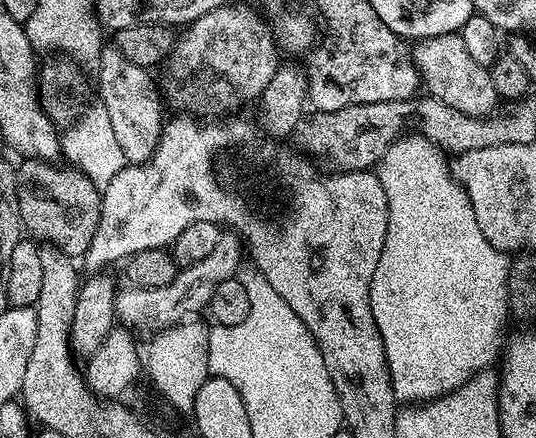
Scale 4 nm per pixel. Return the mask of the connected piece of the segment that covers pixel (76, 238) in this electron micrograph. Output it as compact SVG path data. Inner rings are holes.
M23 159L21 163L17 165L16 175L18 213L23 229L35 241L45 242L75 258L85 257L88 246L92 246L92 234L96 234L96 226L100 222L100 189L87 173L73 166L49 160Z

